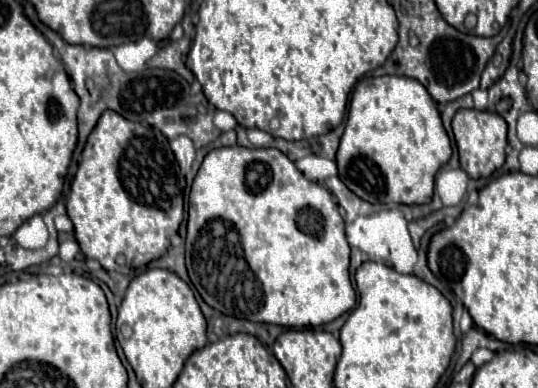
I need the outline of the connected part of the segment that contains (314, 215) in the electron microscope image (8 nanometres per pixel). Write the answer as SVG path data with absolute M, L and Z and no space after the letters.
M220 147L220 149L212 149L196 177L190 189L190 199L188 199L188 235L185 240L185 265L190 275L190 281L194 283L196 291L200 293L200 297L214 309L218 309L220 313L228 313L240 319L248 319L254 323L274 323L274 325L284 325L284 327L318 327L324 323L334 321L336 317L340 317L342 313L350 311L356 305L356 291L352 287L350 281L350 245L346 241L344 235L344 219L338 211L338 203L332 199L332 193L324 187L318 185L310 179L304 177L302 171L298 171L298 167L294 165L294 161L290 161L282 151L272 149L272 147L258 147L258 149L248 149L248 147Z

